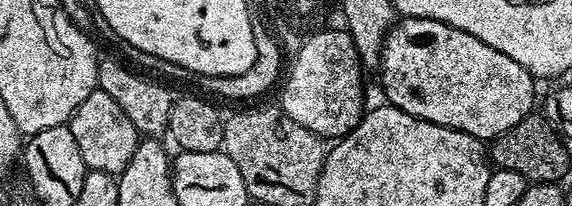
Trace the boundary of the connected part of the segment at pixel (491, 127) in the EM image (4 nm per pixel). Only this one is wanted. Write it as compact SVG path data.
M401 18L384 38L378 74L388 98L385 100L391 106L434 125L470 133L481 141L491 141L506 133L506 129L514 129L518 121L534 111L532 102L536 99L537 84L529 71L522 69L518 61L510 61L506 53L490 49L486 41L478 41L478 37L470 37L470 33L462 33L462 29L454 29L442 21Z

